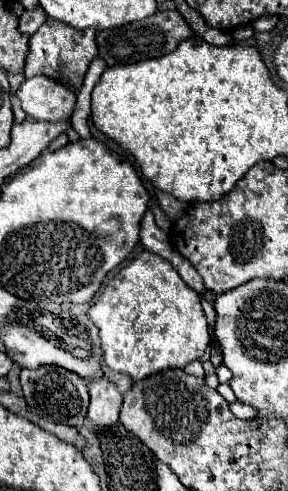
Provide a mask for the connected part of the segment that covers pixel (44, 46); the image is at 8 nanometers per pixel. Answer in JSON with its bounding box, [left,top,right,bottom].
[24,17,98,87]

